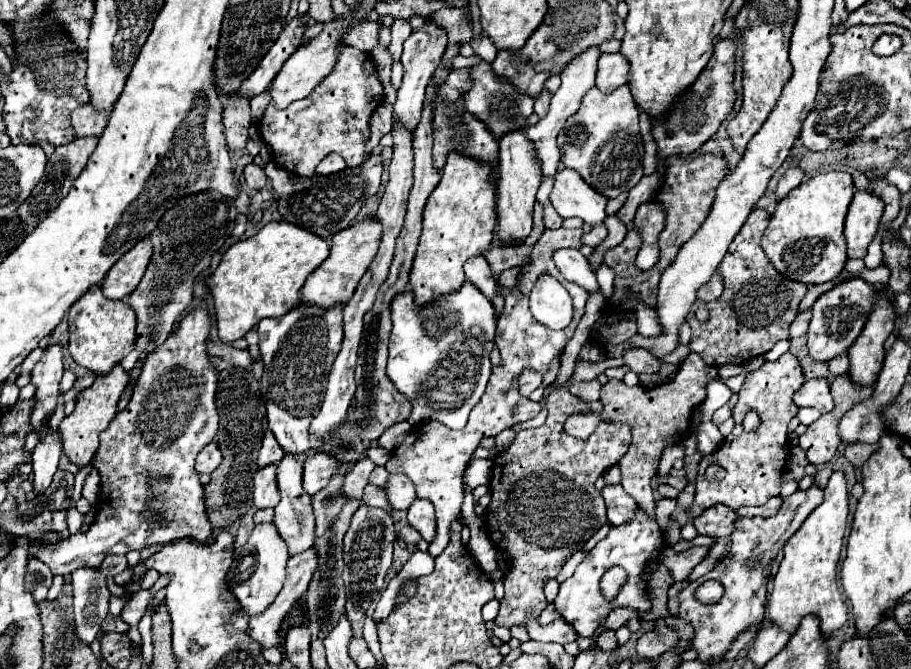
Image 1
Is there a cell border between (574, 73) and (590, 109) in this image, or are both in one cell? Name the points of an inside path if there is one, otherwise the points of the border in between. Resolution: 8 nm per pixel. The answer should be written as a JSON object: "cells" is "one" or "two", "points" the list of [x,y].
{"cells":"two","points":[[561,161],[561,153],[557,144],[558,135],[564,128],[566,121],[578,112],[582,97],[595,86]]}

